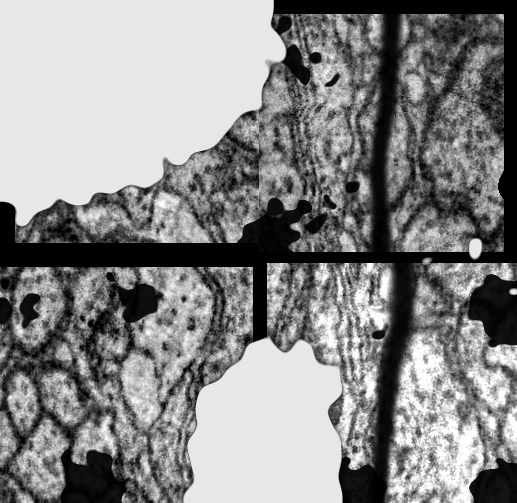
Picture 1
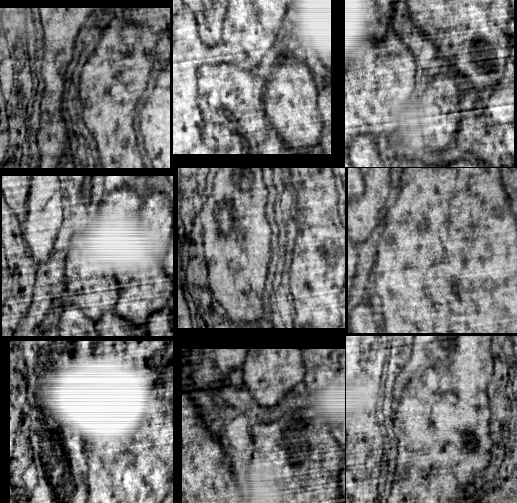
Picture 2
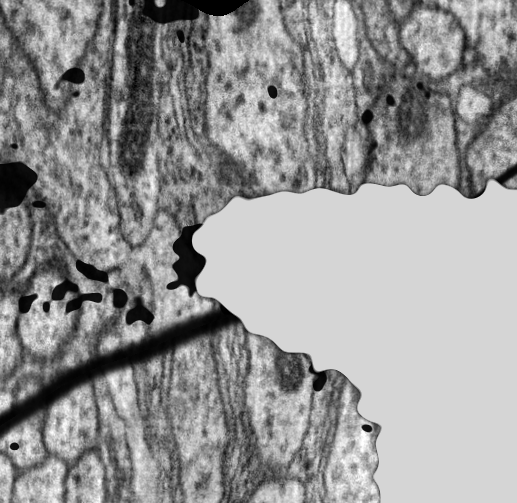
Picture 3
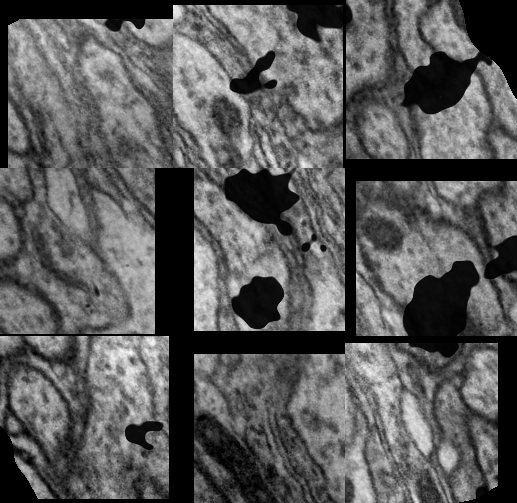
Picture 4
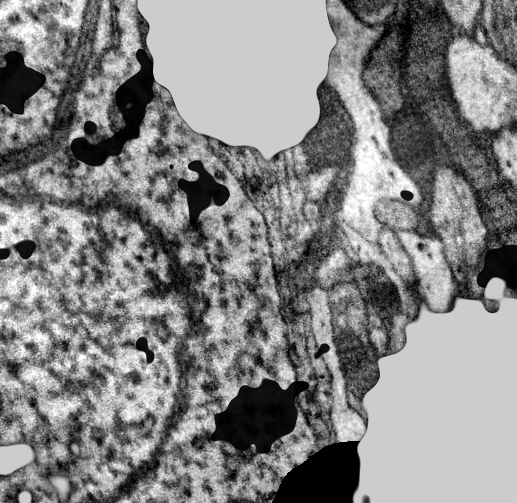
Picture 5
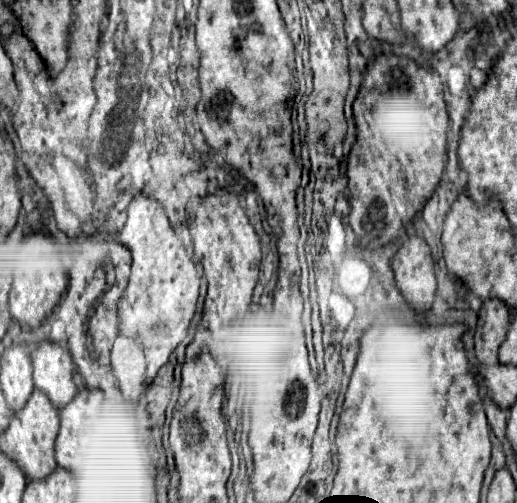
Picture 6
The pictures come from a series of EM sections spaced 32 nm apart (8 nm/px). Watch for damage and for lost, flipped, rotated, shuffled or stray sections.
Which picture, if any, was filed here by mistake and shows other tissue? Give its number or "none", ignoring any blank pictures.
5

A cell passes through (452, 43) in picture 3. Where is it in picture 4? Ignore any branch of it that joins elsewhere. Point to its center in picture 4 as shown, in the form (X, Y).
(492, 387)

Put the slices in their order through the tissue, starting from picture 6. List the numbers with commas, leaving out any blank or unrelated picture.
6, 1, 2, 4, 3

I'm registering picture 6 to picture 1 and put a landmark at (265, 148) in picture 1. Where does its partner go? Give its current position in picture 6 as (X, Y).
(266, 133)

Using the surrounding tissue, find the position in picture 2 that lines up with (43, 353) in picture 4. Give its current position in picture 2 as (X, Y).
(307, 74)

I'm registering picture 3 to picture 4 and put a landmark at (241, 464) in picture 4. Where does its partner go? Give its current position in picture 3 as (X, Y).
(140, 109)

